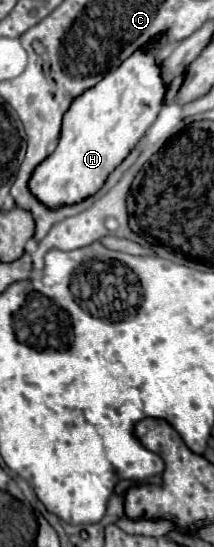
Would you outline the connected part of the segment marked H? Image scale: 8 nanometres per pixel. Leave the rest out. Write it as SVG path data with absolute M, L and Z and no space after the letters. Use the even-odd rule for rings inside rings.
M135 51L115 71L107 73L97 85L87 89L83 95L79 95L71 103L67 113L63 115L57 149L35 167L31 179L29 179L31 195L37 201L45 203L45 207L73 205L73 203L81 203L87 197L95 195L103 187L109 173L113 173L113 169L129 155L129 151L139 143L143 133L157 119L157 113L163 107L163 95L165 95L165 83L159 73L161 73L161 67L155 63L153 53Z

